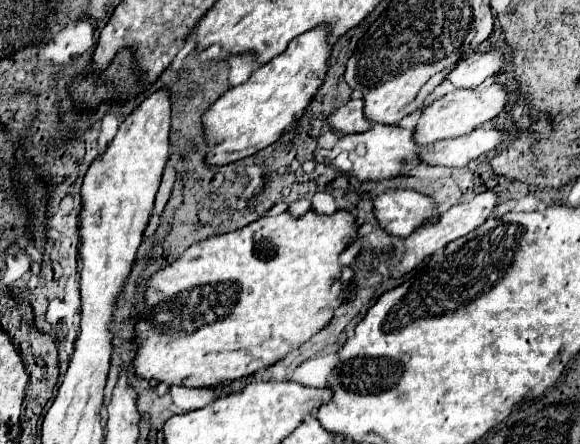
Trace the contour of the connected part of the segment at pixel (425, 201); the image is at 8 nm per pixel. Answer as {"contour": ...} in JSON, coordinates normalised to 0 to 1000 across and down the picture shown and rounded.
{"contour":[[[671,428],[647,446],[647,486],[674,532],[709,532],[712,518],[757,491],[747,446],[716,428]]]}

